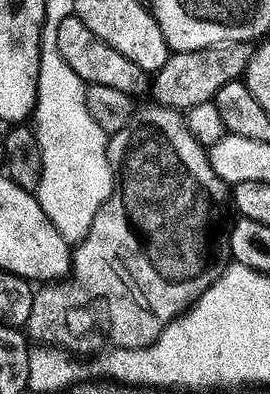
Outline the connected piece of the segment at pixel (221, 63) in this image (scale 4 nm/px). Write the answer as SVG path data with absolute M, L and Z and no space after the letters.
M230 43L223 47L213 47L212 49L196 50L192 53L175 52L171 54L168 64L155 76L153 80L152 91L154 87L153 99L159 106L171 107L174 110L189 111L197 105L213 102L215 97L226 87L226 85L241 80L245 74L248 65L253 59L253 46L248 43Z

